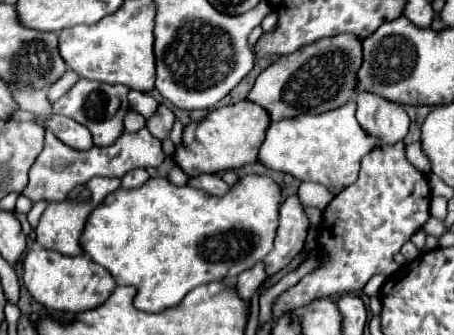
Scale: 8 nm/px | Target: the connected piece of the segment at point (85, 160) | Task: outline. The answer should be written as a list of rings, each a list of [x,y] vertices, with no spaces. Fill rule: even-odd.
[[[141,128],[139,132],[133,134],[125,132],[111,146],[107,148],[93,146],[87,152],[77,152],[65,146],[61,140],[57,140],[51,134],[51,130],[47,130],[45,146],[29,170],[29,184],[23,190],[23,196],[27,196],[31,202],[39,202],[39,200],[63,202],[73,188],[77,188],[79,184],[87,184],[93,176],[123,178],[123,174],[135,168],[157,168],[163,160],[165,154],[161,150],[161,142],[147,128]]]

